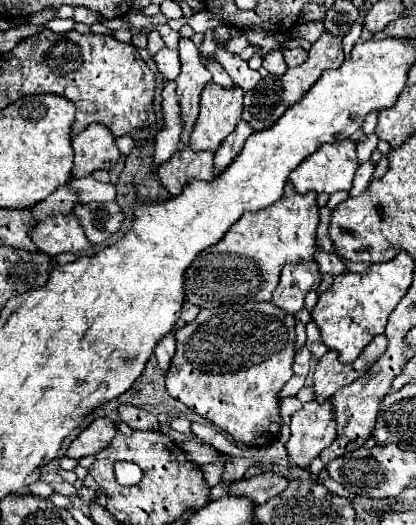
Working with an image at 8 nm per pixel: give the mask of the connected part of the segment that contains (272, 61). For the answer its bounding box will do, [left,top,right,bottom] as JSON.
[262,51,288,75]

